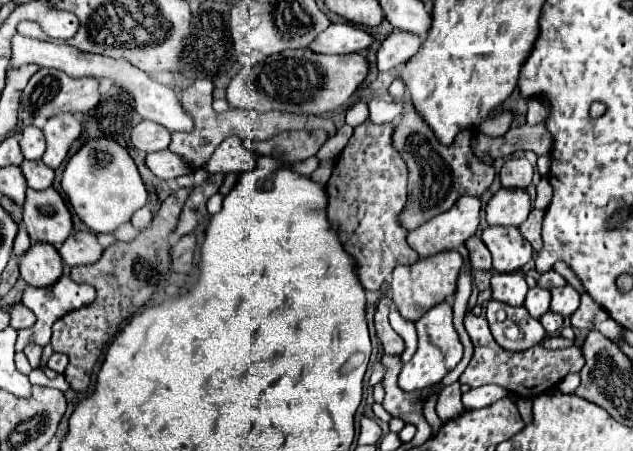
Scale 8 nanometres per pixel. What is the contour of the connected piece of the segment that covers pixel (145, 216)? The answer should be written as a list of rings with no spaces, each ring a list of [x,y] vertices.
[[[144,206],[144,208],[136,210],[136,212],[134,212],[134,216],[132,216],[132,220],[130,220],[130,224],[132,224],[134,228],[138,228],[138,230],[146,228],[150,222],[152,222],[152,212],[150,212],[150,208],[148,208],[148,206]]]

